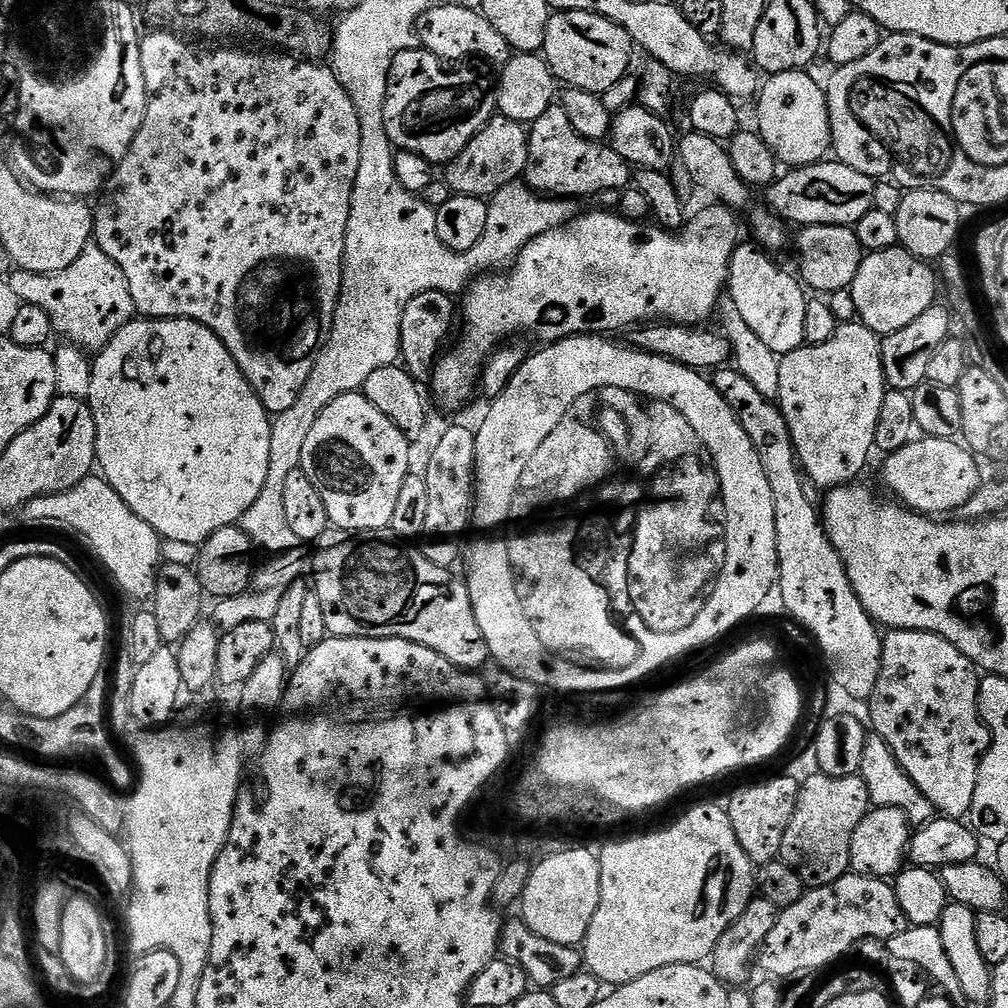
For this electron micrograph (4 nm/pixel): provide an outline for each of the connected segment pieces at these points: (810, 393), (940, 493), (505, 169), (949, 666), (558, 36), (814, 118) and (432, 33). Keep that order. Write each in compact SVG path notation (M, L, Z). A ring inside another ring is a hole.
M853 322L840 324L829 342L804 345L780 359L778 403L790 426L791 440L801 469L811 483L813 481L823 490L853 483L865 468L870 454L873 455L875 427L878 426L882 400L888 391L882 370L881 346L881 337L876 332L865 324Z
M922 436L913 439L901 450L889 453L885 460L886 462L882 466L882 480L885 486L893 493L890 494L901 505L924 515L943 516L942 514L946 512L948 514L955 513L957 509L970 500L982 483L977 457L955 439Z
M493 116L459 154L446 165L446 183L458 196L491 198L502 186L515 184L528 171L528 128L514 118Z
M892 630L883 637L882 666L878 682L867 701L867 719L873 733L890 746L908 777L930 798L933 809L944 818L964 818L971 813L980 760L992 742L992 734L980 717L978 690L981 677L976 665L946 638L933 632Z
M553 11L548 17L542 55L548 61L553 76L561 85L597 94L604 93L620 79L629 75L628 63L632 60L632 52L634 53L634 45L626 30L622 30L622 26L610 22L605 16L593 12Z
M807 71L778 72L769 75L763 81L758 93L756 104L756 124L760 137L766 146L776 156L781 165L789 169L809 168L811 164L821 163L829 155L832 147L832 131L830 130L830 114L828 113L827 91L812 76L807 76Z
M441 2L426 14L416 24L419 43L423 48L432 52L439 60L445 62L464 62L467 56L481 56L484 60L489 60L495 66L503 66L510 59L510 49L506 38L486 22L484 13L475 8L463 8L462 6L450 6L446 2Z

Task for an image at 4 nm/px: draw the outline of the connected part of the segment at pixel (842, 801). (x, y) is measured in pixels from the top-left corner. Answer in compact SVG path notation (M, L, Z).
M815 774L800 785L798 806L794 806L794 818L786 826L786 838L782 838L780 859L801 876L805 885L821 888L838 878L849 875L850 838L858 830L858 822L870 810L868 787L863 776L830 778Z

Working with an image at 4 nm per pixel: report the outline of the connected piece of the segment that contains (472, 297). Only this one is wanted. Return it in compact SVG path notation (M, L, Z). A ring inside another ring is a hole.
M712 202L693 220L691 217L678 234L659 226L651 228L648 222L628 220L612 210L599 211L588 212L585 216L578 214L561 228L552 228L531 240L511 265L509 276L484 274L468 285L462 296L464 337L451 356L444 354L437 359L430 377L430 385L445 399L446 405L460 405L472 388L474 390L475 376L488 357L509 338L519 337L516 336L519 332L544 340L540 342L555 342L565 340L567 336L623 333L641 322L700 326L711 316L713 319L726 292L732 255L742 240L737 213L733 209L727 204Z

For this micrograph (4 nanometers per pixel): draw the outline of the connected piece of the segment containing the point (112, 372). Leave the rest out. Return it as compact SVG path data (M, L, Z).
M133 318L91 361L92 377L90 392L86 403L94 414L96 427L96 462L99 471L114 490L118 490L118 498L149 524L165 541L173 540L176 544L193 544L199 546L210 539L218 530L239 525L240 519L254 506L258 494L262 494L262 486L266 486L266 474L270 474L270 434L272 420L270 414L262 406L256 392L248 385L242 370L238 370L238 362L226 350L224 343L206 326L193 320L150 320Z

